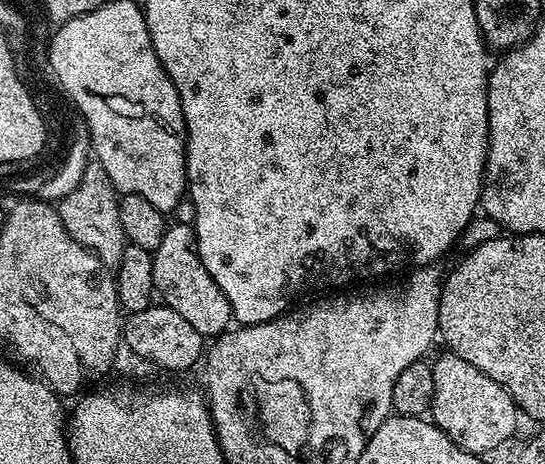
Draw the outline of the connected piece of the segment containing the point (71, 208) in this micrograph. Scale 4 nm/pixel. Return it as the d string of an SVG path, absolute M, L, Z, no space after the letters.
M90 161L84 169L84 177L80 177L80 185L76 185L72 193L56 203L60 221L64 221L64 229L68 229L68 233L79 245L87 247L92 254L100 257L103 265L111 269L120 265L120 257L128 245L120 225L119 198L119 192L115 191L108 173L104 173L104 165Z

